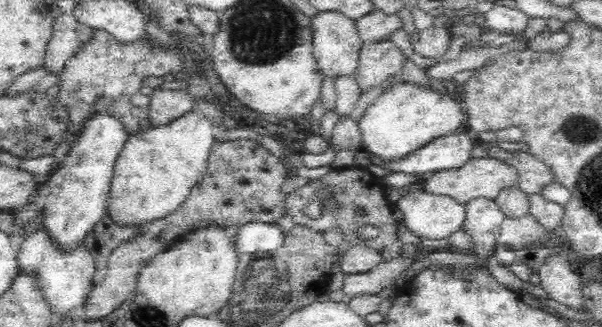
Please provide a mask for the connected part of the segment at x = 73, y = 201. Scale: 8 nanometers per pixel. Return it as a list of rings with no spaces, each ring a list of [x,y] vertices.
[[[95,115],[87,121],[83,134],[71,141],[71,150],[58,163],[50,181],[45,183],[50,193],[42,209],[41,221],[36,228],[42,229],[50,238],[50,245],[58,254],[72,254],[85,245],[86,236],[90,235],[97,223],[105,216],[104,203],[110,187],[114,163],[123,143],[126,132],[122,124],[112,116]]]

